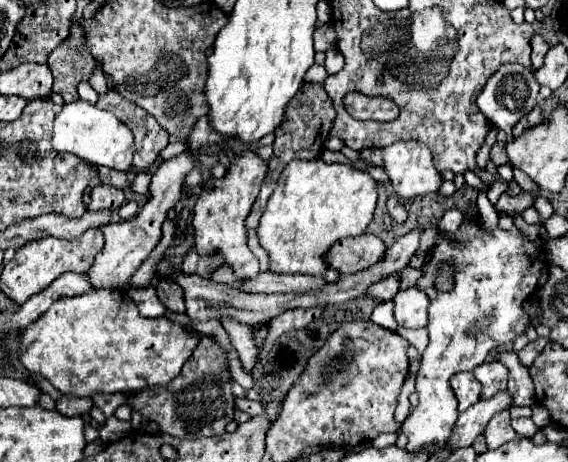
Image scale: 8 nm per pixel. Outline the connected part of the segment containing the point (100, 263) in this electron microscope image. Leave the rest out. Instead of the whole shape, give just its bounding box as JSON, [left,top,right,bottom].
[86,149,196,291]

